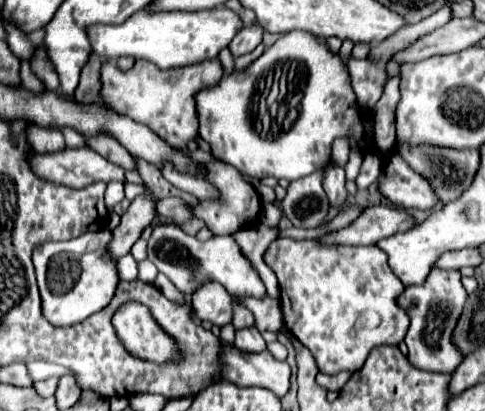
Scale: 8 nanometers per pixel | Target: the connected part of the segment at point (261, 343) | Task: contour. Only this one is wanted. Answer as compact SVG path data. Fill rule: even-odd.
M243 328L239 332L235 332L235 348L243 350L243 352L263 352L265 350L265 340L259 334L257 328Z

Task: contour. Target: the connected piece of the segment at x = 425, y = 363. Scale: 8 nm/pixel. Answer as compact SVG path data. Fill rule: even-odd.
M433 268L421 286L407 286L399 298L399 304L407 310L411 318L405 344L409 348L409 362L421 370L443 370L453 372L463 362L463 352L453 344L451 336L455 324L463 312L467 292L461 284L459 270Z

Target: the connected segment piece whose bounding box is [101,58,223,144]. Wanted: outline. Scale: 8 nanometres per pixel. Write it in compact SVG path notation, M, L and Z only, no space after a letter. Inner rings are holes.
M219 58L171 70L159 70L157 66L151 66L151 62L137 60L127 72L121 72L115 64L107 62L101 66L101 92L105 94L105 104L109 108L127 110L131 120L147 124L163 140L173 140L173 144L187 144L197 134L193 94L211 82L219 82L221 76L223 66Z

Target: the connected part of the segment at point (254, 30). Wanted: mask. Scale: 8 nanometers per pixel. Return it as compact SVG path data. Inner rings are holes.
M253 22L251 26L243 26L241 32L229 44L231 54L241 56L255 50L255 46L261 42L261 36L263 36L263 28L259 26L259 22Z

